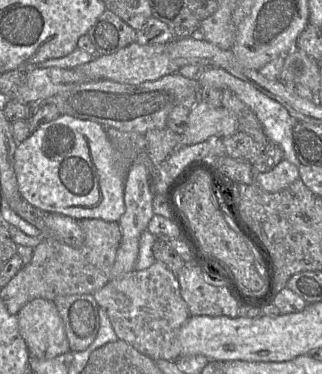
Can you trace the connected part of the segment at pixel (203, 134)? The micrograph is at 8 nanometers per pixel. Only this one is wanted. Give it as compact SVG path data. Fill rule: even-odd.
M199 100L190 111L179 145L189 146L207 141L211 136L229 137L238 131L236 117L223 107L213 108Z

